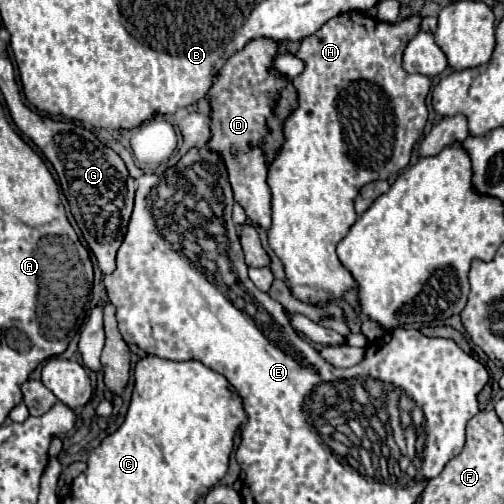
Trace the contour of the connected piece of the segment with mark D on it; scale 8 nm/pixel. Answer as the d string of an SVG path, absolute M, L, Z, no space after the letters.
M250 40L224 64L224 68L216 74L212 88L208 90L212 138L206 142L206 148L222 158L228 170L234 200L244 208L250 222L266 232L270 228L272 192L266 182L268 160L262 150L262 140L268 132L268 118L272 116L276 96L288 84L288 78L272 68L278 48L280 44L276 40Z

